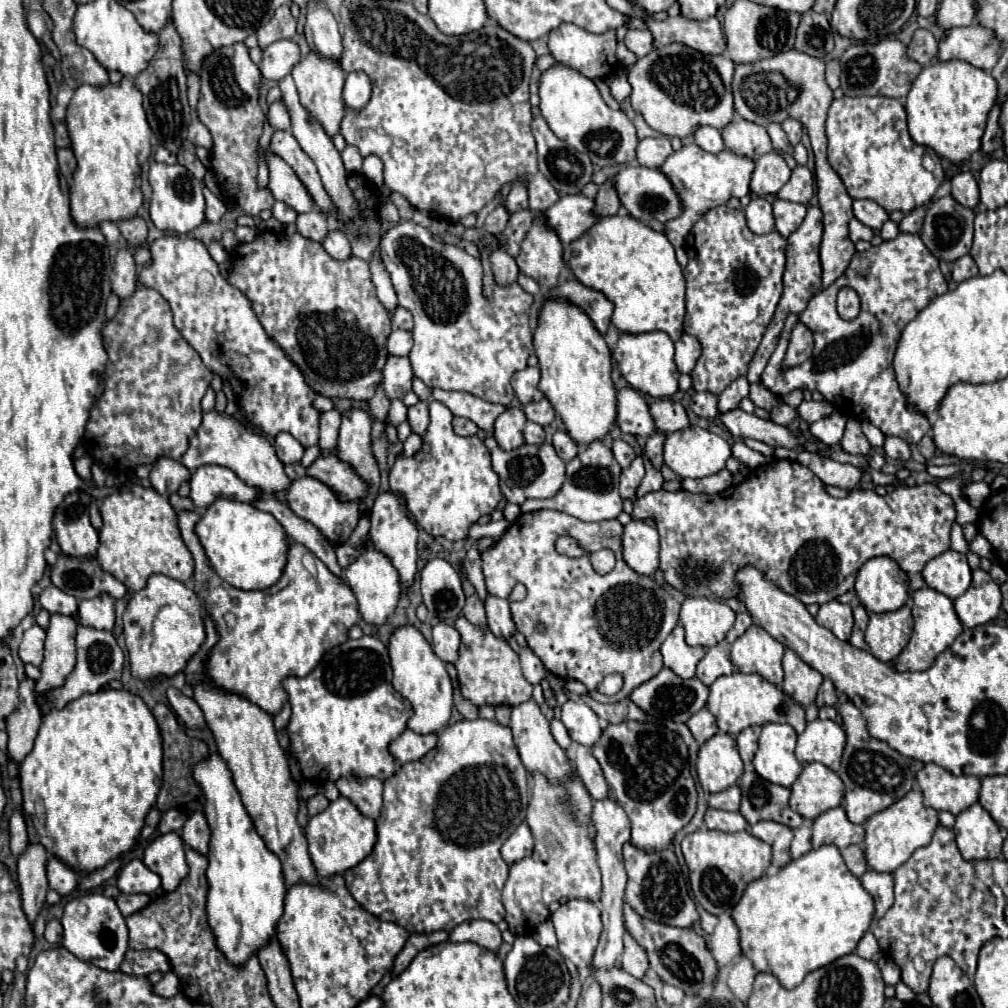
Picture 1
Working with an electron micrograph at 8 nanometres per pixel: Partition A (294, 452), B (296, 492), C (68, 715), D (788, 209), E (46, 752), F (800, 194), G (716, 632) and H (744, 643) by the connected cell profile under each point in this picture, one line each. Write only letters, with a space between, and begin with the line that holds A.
A
B
C E
D
F
G
H

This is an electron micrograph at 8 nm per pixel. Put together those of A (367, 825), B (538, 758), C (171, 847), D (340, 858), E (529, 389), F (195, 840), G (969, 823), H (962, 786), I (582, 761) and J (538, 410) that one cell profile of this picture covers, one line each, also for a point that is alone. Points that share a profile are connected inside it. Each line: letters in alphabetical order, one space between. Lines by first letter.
A D
B
C
E
F
G
H
I
J

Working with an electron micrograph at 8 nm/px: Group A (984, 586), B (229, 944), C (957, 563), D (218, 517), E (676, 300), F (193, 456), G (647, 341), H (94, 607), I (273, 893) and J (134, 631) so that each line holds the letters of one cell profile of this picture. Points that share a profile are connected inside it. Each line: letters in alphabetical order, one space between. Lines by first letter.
A
B I
C
D
E
F
G
H
J

